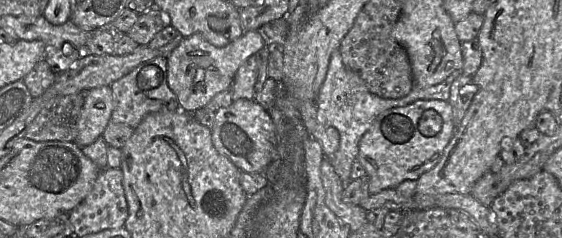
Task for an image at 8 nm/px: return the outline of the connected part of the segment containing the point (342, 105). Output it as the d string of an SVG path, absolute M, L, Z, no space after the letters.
M336 50L331 56L326 78L317 96L317 117L320 123L334 127L339 132L339 148L334 155L326 159L330 161L341 180L345 184L352 181L350 174L354 162L358 159L360 141L380 114L418 100L448 101L451 85L458 75L459 73L453 73L436 86L428 88L414 86L407 96L400 99L385 99L371 93L361 76L344 65L340 51Z

